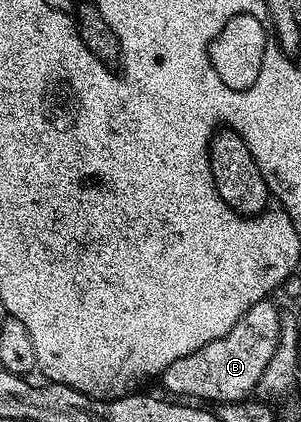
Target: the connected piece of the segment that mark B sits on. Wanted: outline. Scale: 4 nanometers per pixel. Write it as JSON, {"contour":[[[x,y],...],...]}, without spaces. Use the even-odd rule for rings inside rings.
{"contour":[[[274,298],[257,299],[246,314],[240,316],[237,325],[217,341],[194,351],[189,357],[176,363],[162,376],[161,382],[168,396],[182,397],[187,401],[208,399],[211,405],[242,403],[250,391],[259,386],[265,367],[278,351],[281,337],[281,307],[274,303]],[[184,395],[184,396],[183,396]]]}

